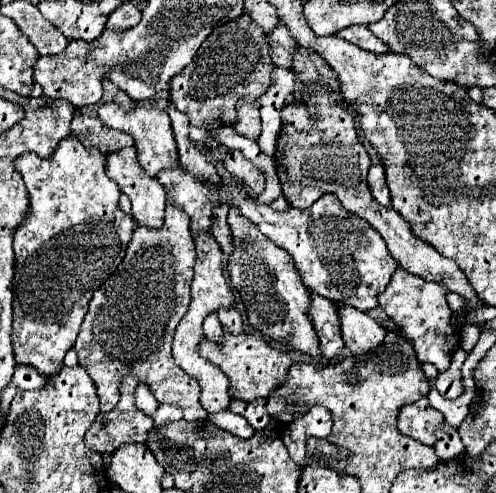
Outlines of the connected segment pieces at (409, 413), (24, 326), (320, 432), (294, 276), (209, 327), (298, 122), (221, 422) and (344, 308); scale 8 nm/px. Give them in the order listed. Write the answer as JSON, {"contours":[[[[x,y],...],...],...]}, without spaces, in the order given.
{"contours":[[[[427,398],[407,404],[399,412],[399,430],[427,446],[435,444],[435,428],[439,424],[443,424],[443,414],[431,408]]],[[[73,136],[61,140],[51,158],[39,158],[37,154],[27,152],[15,160],[15,168],[23,176],[29,190],[29,212],[13,234],[13,350],[15,362],[31,364],[43,376],[49,376],[51,372],[55,374],[63,366],[63,356],[75,344],[93,292],[117,270],[135,230],[133,218],[119,208],[119,198],[123,192],[107,176],[105,160],[105,154],[97,148],[85,148]]],[[[313,406],[305,416],[297,418],[293,424],[289,424],[281,436],[287,450],[289,450],[289,456],[299,466],[309,464],[309,460],[307,460],[307,438],[326,439],[331,433],[331,424],[333,424],[331,412],[321,408],[321,406]]],[[[229,208],[229,226],[235,240],[235,252],[229,258],[229,276],[233,288],[241,294],[241,300],[247,308],[249,324],[263,336],[285,344],[289,350],[319,356],[319,340],[311,320],[307,318],[311,292],[305,288],[299,272],[295,272],[289,252],[263,236],[251,220],[237,212],[237,208]]],[[[213,312],[211,316],[207,316],[207,320],[205,320],[205,324],[203,324],[203,330],[205,330],[205,336],[207,338],[217,338],[217,340],[221,340],[219,336],[221,336],[221,322],[219,322],[219,318],[217,318],[217,312]]],[[[301,102],[287,104],[281,112],[281,120],[291,122],[297,130],[309,130],[311,128],[311,114],[307,112],[307,108]]],[[[221,410],[217,414],[209,414],[207,420],[225,432],[231,432],[237,438],[251,438],[255,434],[255,430],[249,426],[249,422],[231,410]]],[[[337,302],[337,306],[339,306],[339,320],[341,320],[341,334],[343,334],[345,346],[353,354],[361,356],[383,342],[385,328],[379,326],[371,316],[347,304]]]]}

